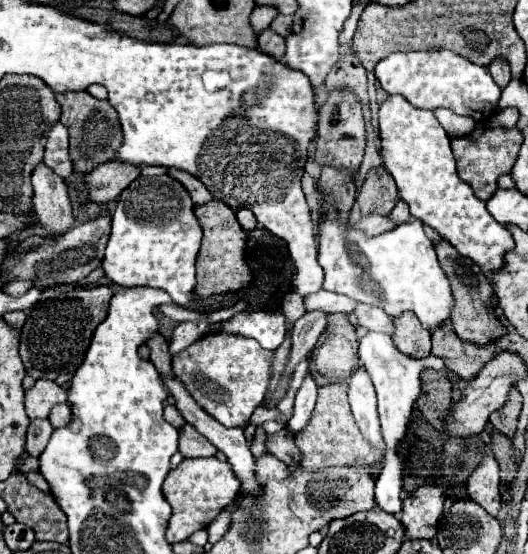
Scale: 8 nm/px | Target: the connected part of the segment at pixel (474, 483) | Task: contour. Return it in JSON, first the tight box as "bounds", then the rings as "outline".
{"bounds":[466,454,500,516],"outline":[[[486,454],[480,464],[472,470],[466,482],[466,490],[470,500],[478,502],[488,514],[496,516],[500,508],[500,476],[498,476],[498,462],[492,454]]]}

